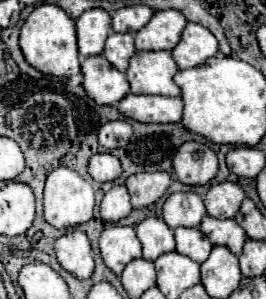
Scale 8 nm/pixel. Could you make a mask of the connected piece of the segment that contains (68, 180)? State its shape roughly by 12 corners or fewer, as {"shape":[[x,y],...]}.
{"shape":[[72,168],[46,178],[44,218],[70,228],[92,218],[94,188]]}

